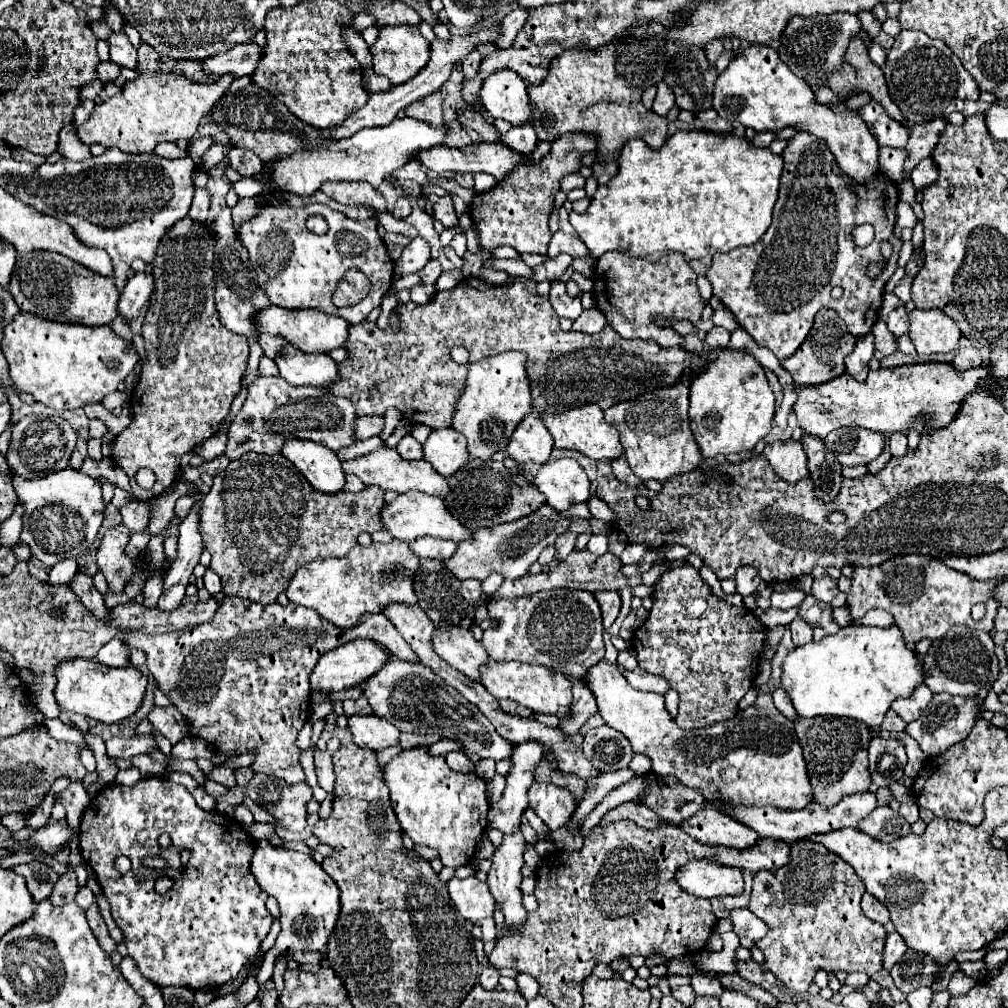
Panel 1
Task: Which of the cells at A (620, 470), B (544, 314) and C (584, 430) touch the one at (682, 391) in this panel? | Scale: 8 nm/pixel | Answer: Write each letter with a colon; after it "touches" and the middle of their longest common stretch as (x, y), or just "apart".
A: touches (631, 468)
B: touches (651, 390)
C: touches (615, 429)

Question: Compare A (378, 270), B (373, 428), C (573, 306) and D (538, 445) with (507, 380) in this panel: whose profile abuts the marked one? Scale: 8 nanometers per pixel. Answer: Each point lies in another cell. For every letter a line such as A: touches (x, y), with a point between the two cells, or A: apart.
A: apart
B: apart
C: apart
D: touches (515, 429)

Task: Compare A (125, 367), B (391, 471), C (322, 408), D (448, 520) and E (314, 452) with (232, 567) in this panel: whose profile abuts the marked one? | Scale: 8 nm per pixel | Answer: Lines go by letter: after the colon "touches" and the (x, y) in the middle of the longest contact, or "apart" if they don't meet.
A: apart
B: touches (377, 487)
C: touches (256, 453)
D: touches (380, 516)
E: touches (307, 480)

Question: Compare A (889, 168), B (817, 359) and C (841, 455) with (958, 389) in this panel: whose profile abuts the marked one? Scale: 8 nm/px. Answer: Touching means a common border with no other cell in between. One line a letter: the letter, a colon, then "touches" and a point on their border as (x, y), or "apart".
A: apart
B: touches (820, 383)
C: touches (856, 426)

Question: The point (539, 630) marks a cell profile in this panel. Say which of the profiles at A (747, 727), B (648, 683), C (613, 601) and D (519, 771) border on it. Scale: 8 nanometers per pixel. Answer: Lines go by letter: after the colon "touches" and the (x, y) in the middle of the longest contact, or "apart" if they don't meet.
A: touches (589, 667)
B: apart
C: touches (599, 609)
D: apart

